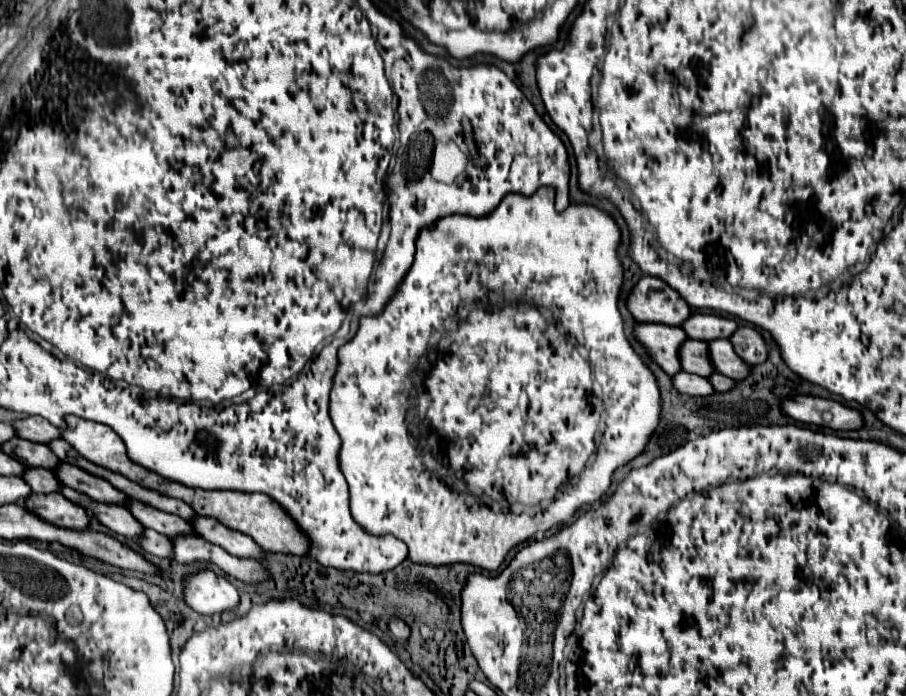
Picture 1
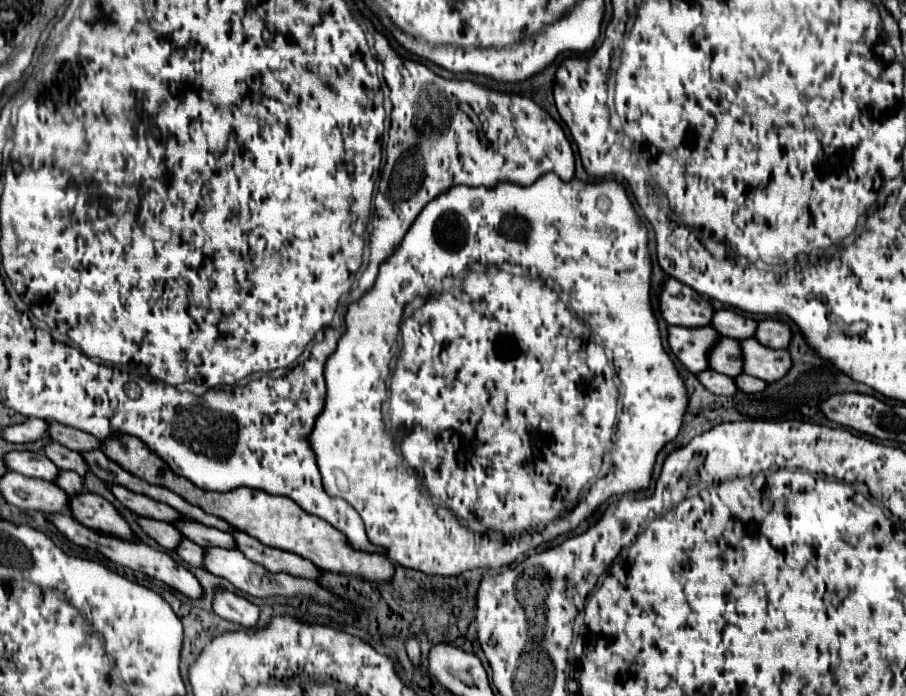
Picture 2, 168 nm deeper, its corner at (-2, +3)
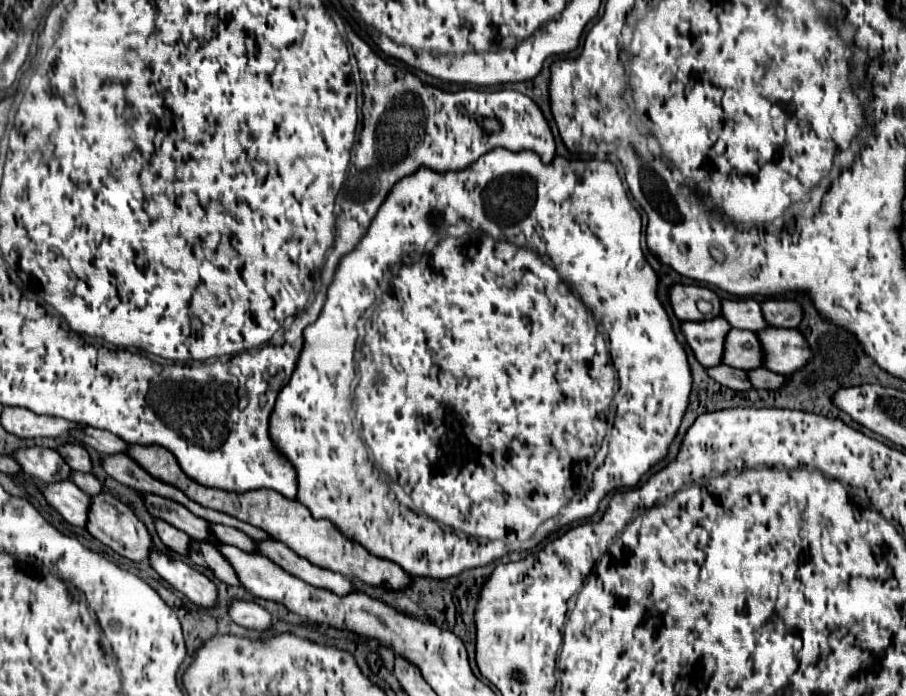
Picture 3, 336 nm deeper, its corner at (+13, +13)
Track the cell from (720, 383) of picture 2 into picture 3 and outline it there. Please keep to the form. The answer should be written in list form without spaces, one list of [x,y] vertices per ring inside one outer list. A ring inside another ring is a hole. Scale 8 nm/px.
[[[725,364],[707,368],[707,374],[715,382],[719,382],[719,384],[731,388],[731,390],[737,390],[737,392],[743,392],[743,390],[749,390],[751,388],[749,380],[745,380],[745,372],[743,370],[737,370],[737,368],[725,366]]]

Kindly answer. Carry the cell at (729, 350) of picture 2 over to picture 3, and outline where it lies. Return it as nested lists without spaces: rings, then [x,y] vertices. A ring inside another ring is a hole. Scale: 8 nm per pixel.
[[[731,328],[725,336],[723,358],[721,362],[741,370],[753,370],[761,366],[761,346],[757,342],[757,334],[749,330]]]

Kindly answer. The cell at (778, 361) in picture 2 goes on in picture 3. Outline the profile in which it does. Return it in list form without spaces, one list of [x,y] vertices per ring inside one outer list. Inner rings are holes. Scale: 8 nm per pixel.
[[[763,328],[757,332],[763,350],[763,368],[777,374],[791,374],[811,358],[809,346],[799,330]]]

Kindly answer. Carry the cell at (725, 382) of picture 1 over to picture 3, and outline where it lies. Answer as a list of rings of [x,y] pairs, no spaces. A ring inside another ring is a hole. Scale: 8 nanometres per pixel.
[[[763,368],[749,370],[747,378],[753,388],[767,388],[767,390],[775,390],[777,386],[781,386],[781,382],[785,382],[785,376],[773,374],[771,370],[763,370]]]

